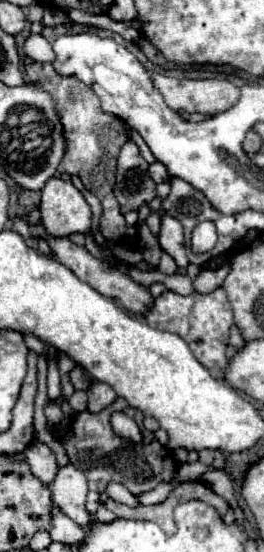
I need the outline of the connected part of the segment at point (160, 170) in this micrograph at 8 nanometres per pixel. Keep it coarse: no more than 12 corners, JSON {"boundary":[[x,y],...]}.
{"boundary":[[160,162],[150,164],[148,174],[156,184],[168,182],[172,176]]}

